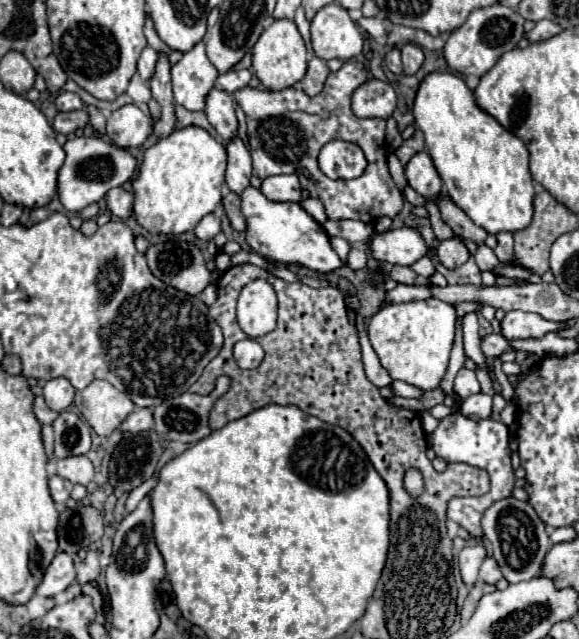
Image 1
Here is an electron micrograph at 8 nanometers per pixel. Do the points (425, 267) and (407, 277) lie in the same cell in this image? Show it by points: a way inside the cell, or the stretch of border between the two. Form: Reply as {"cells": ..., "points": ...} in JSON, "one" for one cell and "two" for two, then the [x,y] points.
{"cells":"two","points":[[410,266],[410,268],[417,275],[422,276],[422,278],[429,278]]}

